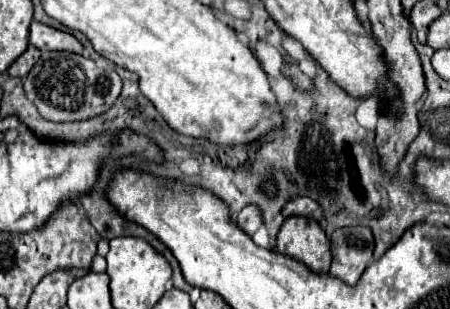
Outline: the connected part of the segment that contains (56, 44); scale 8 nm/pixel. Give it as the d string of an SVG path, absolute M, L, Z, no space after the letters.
M35 20L31 22L29 42L39 50L67 50L67 52L77 52L77 54L83 50L81 42L73 34L45 26Z

